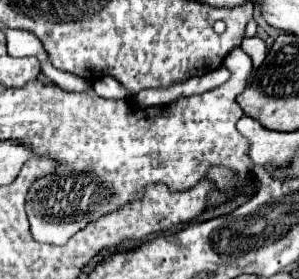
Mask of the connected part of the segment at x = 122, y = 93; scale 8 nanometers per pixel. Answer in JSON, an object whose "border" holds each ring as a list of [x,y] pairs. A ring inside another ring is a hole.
{"border":[[[103,77],[101,81],[95,81],[93,89],[99,97],[105,97],[105,99],[125,99],[125,97],[129,97],[129,91],[123,89],[121,83],[111,81],[111,77]]]}

